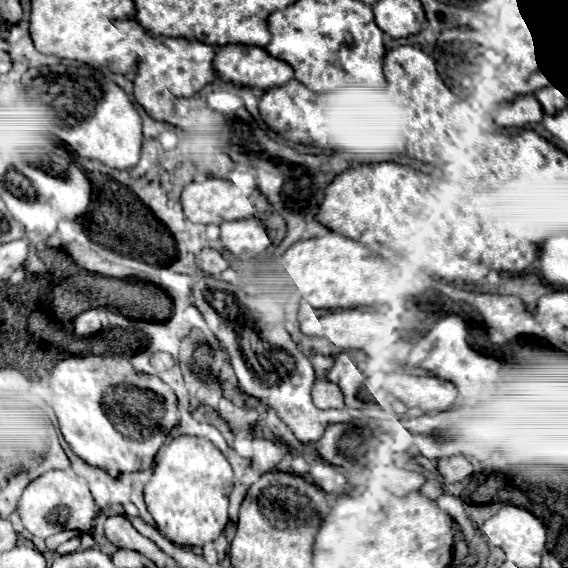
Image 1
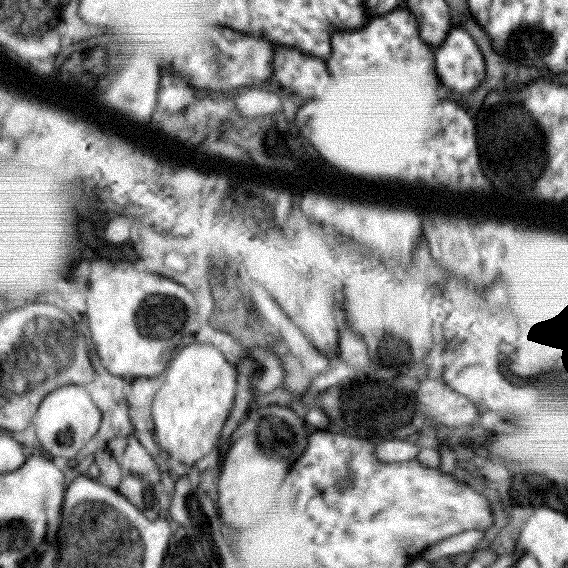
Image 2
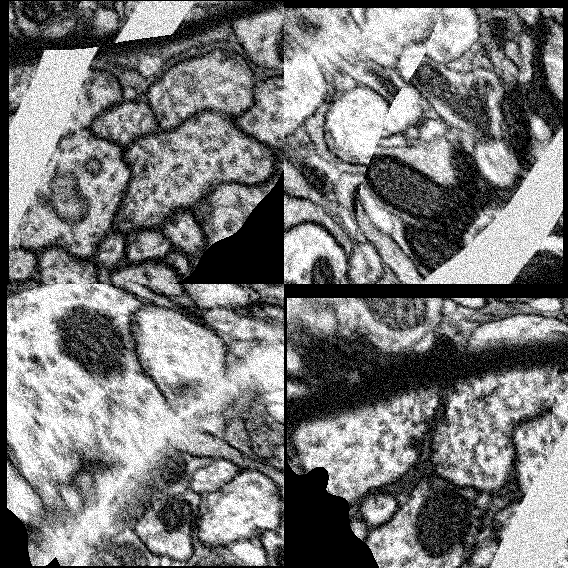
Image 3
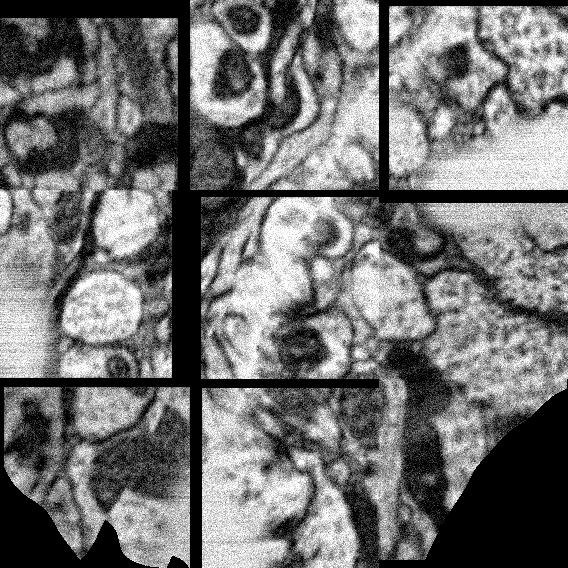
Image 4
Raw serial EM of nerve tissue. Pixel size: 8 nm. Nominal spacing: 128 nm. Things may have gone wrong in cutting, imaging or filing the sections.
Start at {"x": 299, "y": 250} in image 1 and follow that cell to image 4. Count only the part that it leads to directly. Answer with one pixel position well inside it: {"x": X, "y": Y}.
{"x": 382, "y": 298}

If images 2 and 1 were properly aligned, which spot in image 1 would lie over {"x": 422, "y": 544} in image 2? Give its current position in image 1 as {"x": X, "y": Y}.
{"x": 451, "y": 567}

